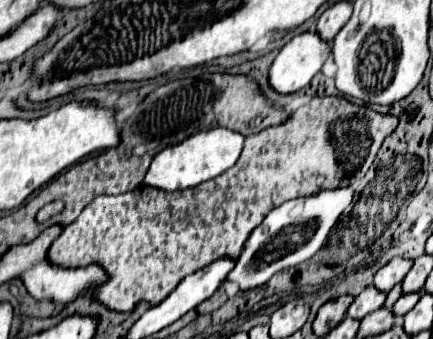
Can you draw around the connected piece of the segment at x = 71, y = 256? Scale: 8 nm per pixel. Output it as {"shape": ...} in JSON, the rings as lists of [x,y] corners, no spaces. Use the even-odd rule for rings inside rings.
{"shape":[[[314,98],[306,106],[298,108],[284,124],[268,126],[256,136],[248,136],[240,160],[216,180],[208,180],[184,192],[164,192],[158,188],[140,186],[126,194],[94,198],[82,210],[82,214],[56,238],[48,252],[50,260],[62,266],[88,266],[92,262],[102,264],[110,280],[96,288],[94,296],[112,310],[128,312],[142,300],[156,306],[180,284],[184,276],[208,266],[220,256],[236,258],[242,252],[242,246],[252,228],[256,228],[256,224],[260,224],[260,220],[276,206],[296,196],[312,196],[312,192],[334,188],[336,184],[354,184],[362,180],[384,138],[396,130],[398,122],[398,116],[380,114],[370,108],[350,104],[344,98]],[[336,126],[344,128],[340,132],[342,136],[332,134],[332,128]],[[340,142],[352,142],[352,156],[348,146],[340,148]]]}

